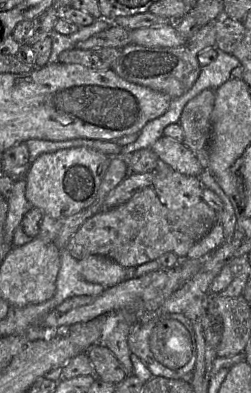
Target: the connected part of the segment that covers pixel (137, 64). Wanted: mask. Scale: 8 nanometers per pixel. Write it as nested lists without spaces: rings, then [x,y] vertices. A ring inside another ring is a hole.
[[[215,21],[201,27],[184,44],[177,47],[128,44],[121,49],[120,57],[111,68],[129,82],[164,93],[174,99],[182,96],[193,87],[201,71],[197,56],[201,51],[212,47],[216,47]]]

